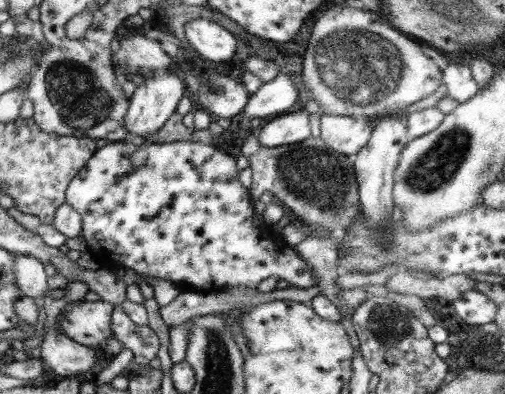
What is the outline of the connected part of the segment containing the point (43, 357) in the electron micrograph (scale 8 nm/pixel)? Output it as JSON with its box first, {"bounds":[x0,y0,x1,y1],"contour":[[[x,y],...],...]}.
{"bounds":[39,326,103,378],"contour":[[[50,326],[39,345],[40,361],[45,369],[51,369],[55,375],[63,378],[71,375],[86,375],[86,377],[94,376],[94,370],[101,368],[103,363],[99,354],[95,350],[78,345],[71,341],[65,334],[61,334],[55,330],[54,326]]]}

